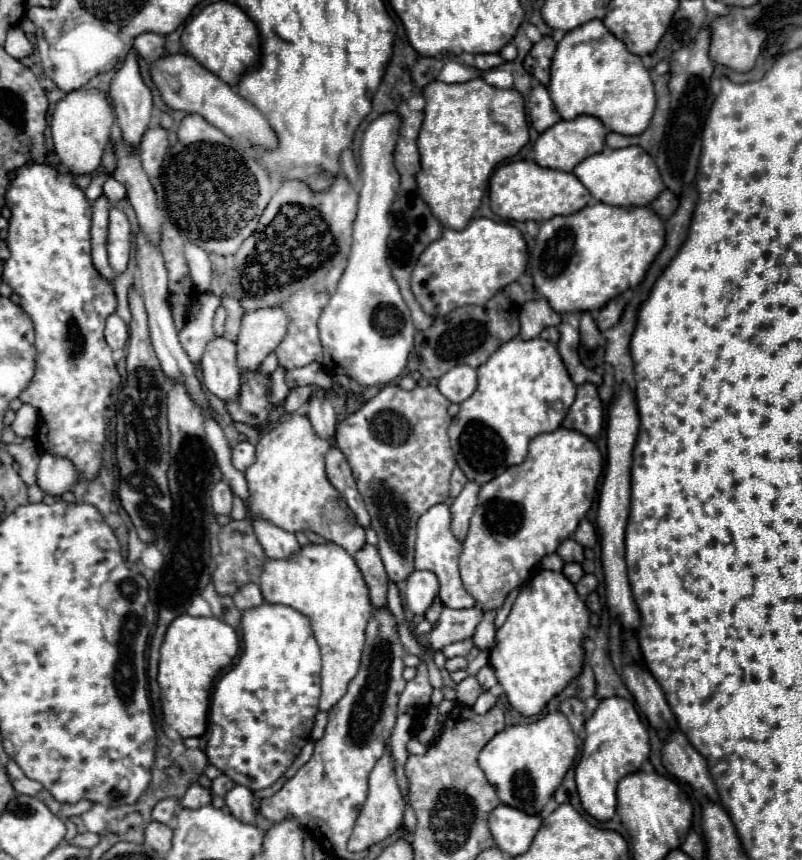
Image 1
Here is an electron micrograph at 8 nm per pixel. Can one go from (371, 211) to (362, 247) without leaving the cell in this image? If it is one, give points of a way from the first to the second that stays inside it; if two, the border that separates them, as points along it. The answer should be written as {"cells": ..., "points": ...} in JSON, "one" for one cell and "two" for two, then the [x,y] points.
{"cells":"one","points":[[367,247]]}

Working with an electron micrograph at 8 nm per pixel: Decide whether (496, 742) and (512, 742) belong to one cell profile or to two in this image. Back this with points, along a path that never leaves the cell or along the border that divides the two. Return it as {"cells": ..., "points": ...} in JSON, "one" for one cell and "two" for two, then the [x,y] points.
{"cells":"one","points":[[504,742]]}

